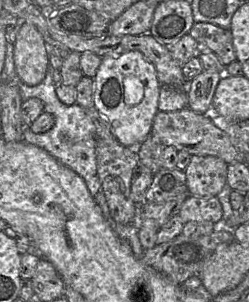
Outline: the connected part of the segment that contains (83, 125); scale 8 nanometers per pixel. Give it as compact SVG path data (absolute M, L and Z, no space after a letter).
M49 61L47 74L40 84L30 86L22 81L18 83L23 102L29 98L39 98L44 104L44 112L52 114L55 118L54 126L45 133L34 133L30 126L24 126L24 140L45 149L59 162L75 171L84 179L90 194L95 197L101 189L97 174L96 144L98 138L95 125L85 108L77 103L66 105L58 98L55 91L53 72L54 69Z

